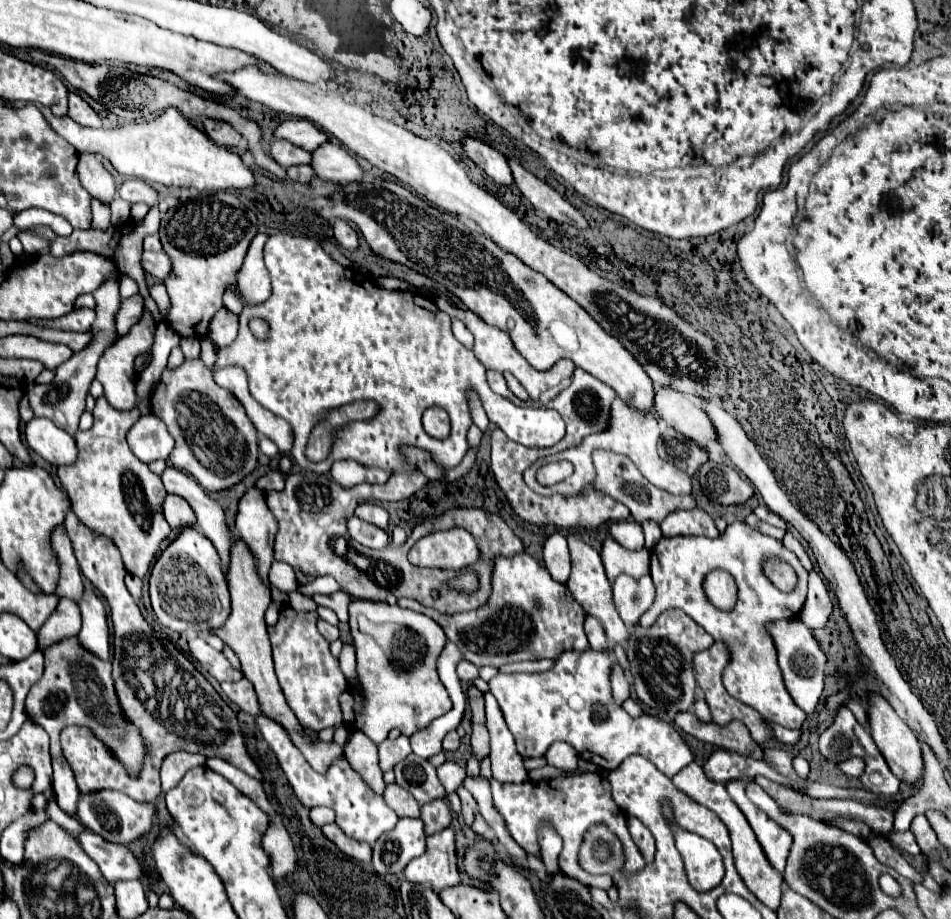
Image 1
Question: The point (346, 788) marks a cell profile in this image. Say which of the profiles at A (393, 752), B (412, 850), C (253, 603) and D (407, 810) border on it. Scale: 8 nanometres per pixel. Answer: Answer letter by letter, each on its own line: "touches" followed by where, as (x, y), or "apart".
A: apart
B: touches (383, 833)
C: touches (297, 747)
D: touches (390, 808)

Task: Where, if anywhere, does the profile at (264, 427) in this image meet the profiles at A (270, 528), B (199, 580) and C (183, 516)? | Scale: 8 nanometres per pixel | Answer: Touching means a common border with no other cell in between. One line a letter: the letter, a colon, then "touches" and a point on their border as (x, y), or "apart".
A: apart
B: apart
C: apart

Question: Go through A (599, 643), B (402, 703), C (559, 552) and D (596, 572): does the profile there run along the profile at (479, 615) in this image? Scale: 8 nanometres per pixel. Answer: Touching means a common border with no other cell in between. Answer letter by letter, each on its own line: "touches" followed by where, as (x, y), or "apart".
A: touches (585, 633)
B: touches (427, 616)
C: touches (551, 575)
D: touches (575, 599)

